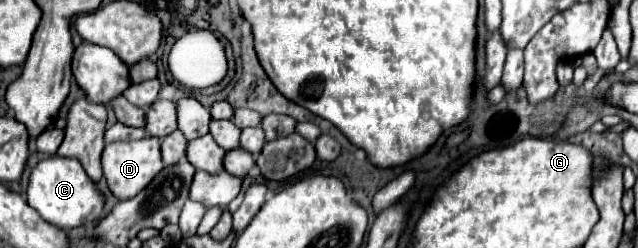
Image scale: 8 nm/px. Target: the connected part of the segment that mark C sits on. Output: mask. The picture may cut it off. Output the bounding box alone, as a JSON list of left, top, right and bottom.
[27,156,103,230]

